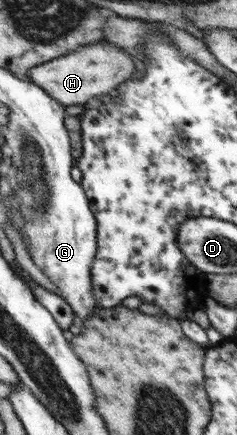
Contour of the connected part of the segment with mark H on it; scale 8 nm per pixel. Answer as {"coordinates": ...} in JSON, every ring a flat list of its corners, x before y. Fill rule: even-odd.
{"coordinates":[[101,42,80,47,67,56,33,69,30,72,31,80,64,106,84,104,98,96,107,97,118,91,119,87,125,85,137,73,133,59,128,55,130,53,120,48,122,47]]}

